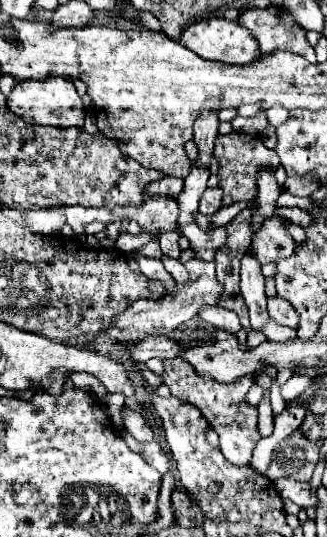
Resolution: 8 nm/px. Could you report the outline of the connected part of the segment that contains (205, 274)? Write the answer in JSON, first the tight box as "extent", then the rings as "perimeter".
{"extent":[100,259,220,341],"perimeter":[[[190,259],[186,263],[186,269],[190,275],[190,279],[186,283],[176,283],[176,287],[158,301],[154,301],[154,299],[134,301],[126,311],[116,315],[114,325],[100,331],[100,335],[108,335],[116,341],[140,341],[140,337],[144,339],[150,335],[168,335],[178,325],[196,317],[204,305],[216,305],[218,297],[220,297],[220,283],[216,281],[216,275],[214,275],[214,263]]]}

